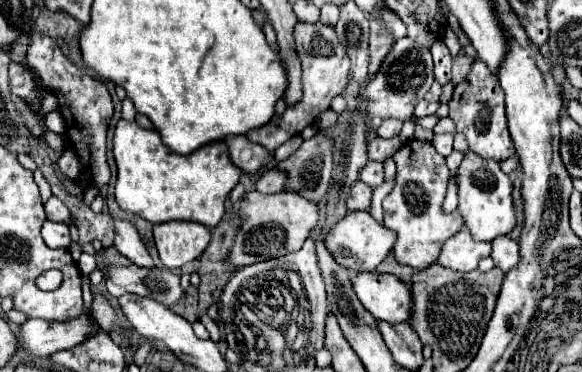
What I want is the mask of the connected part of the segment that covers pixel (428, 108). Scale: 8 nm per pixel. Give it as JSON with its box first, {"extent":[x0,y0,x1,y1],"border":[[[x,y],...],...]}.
{"extent":[414,101,440,117],"border":[[[420,101],[418,105],[416,105],[416,109],[414,109],[414,117],[424,117],[424,115],[434,115],[436,111],[438,111],[438,107],[440,107],[440,103],[436,101],[436,103],[428,103],[428,101]]]}

